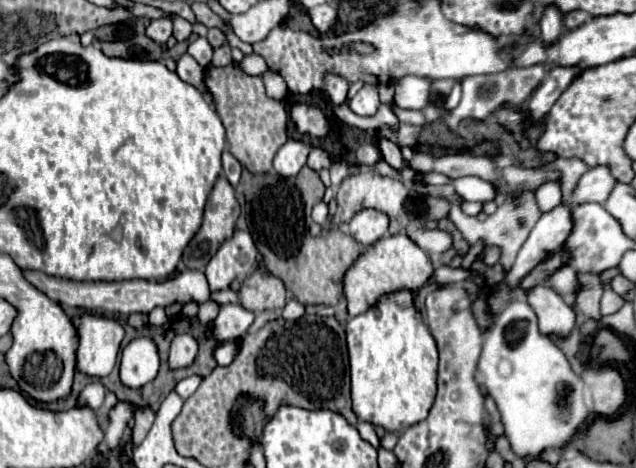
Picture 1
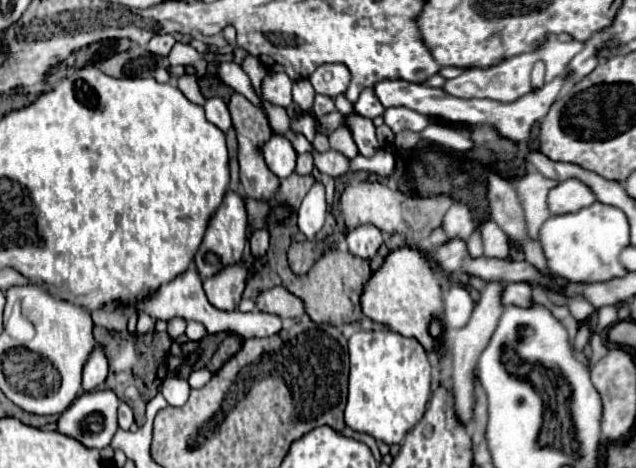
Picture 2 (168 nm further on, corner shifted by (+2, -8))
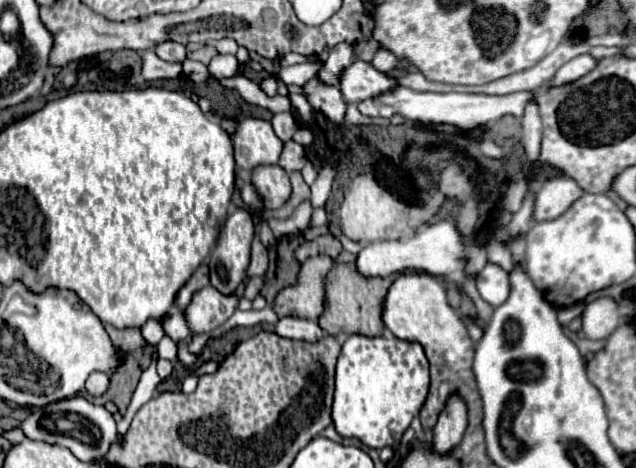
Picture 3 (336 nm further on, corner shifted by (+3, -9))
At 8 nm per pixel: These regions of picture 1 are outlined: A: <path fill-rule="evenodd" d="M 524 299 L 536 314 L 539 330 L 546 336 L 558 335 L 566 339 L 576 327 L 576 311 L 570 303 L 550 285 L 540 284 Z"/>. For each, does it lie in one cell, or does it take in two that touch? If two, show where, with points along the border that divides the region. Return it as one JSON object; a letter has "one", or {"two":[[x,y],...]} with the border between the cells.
{"A":"one"}

